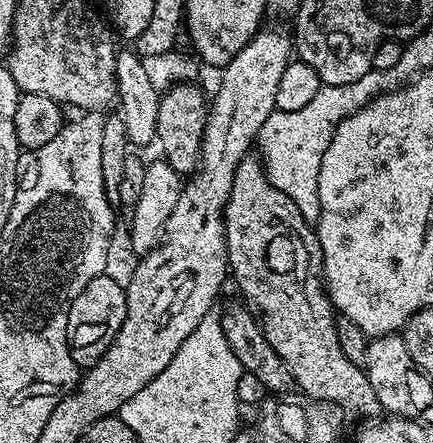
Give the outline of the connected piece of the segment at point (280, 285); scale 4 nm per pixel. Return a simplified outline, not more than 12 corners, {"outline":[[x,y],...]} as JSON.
{"outline":[[237,166],[227,266],[308,401],[378,417],[345,358],[314,227]]}

